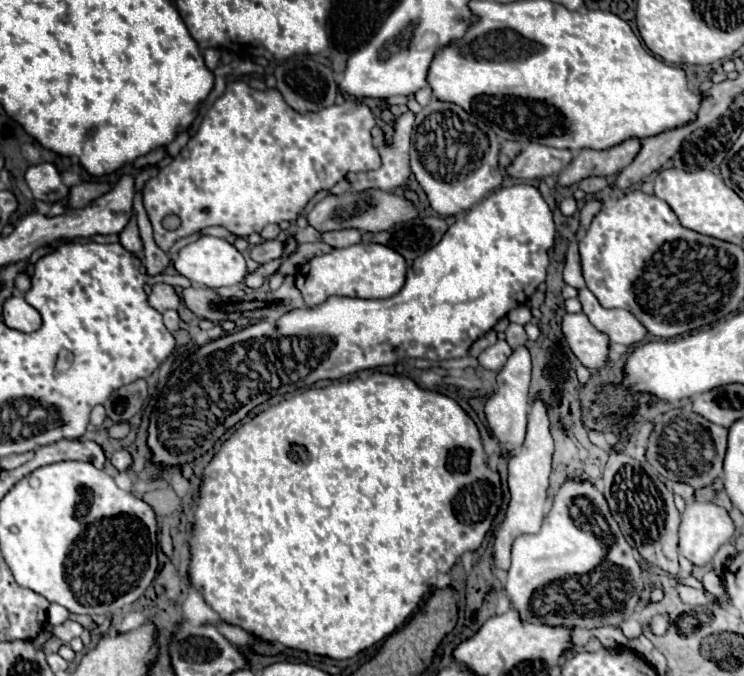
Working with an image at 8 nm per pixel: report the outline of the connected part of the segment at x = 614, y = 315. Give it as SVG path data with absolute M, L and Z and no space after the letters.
M580 290L580 302L584 314L590 318L590 322L600 330L610 336L612 342L624 344L624 346L634 346L636 342L642 342L646 338L646 328L644 324L628 310L618 310L618 308L604 308L598 298L588 290Z

